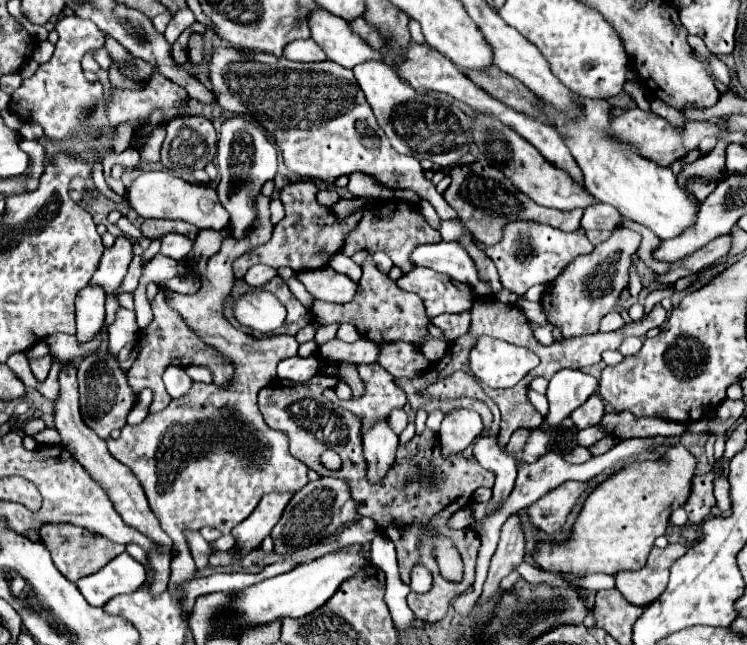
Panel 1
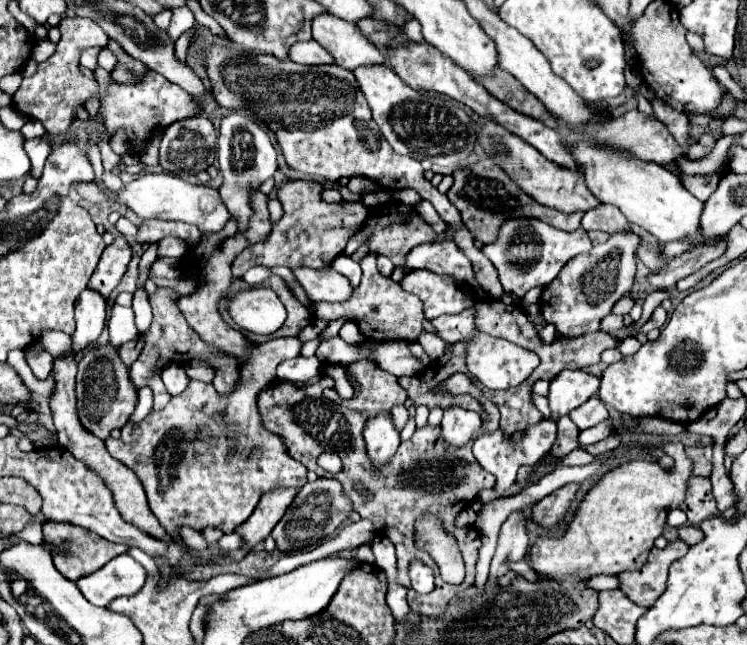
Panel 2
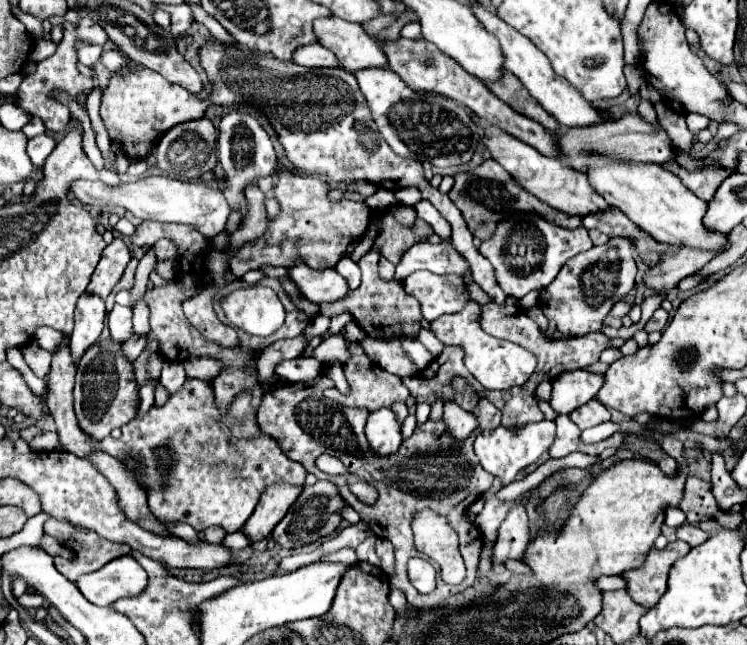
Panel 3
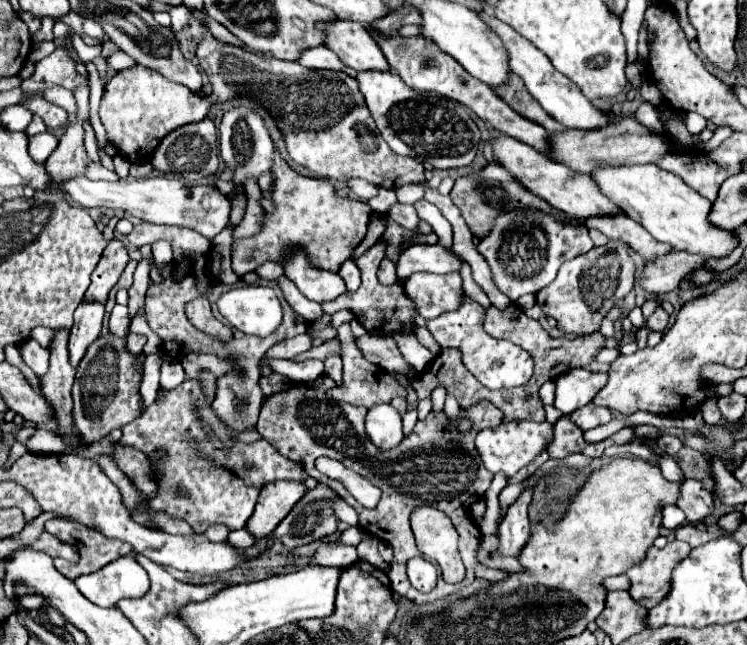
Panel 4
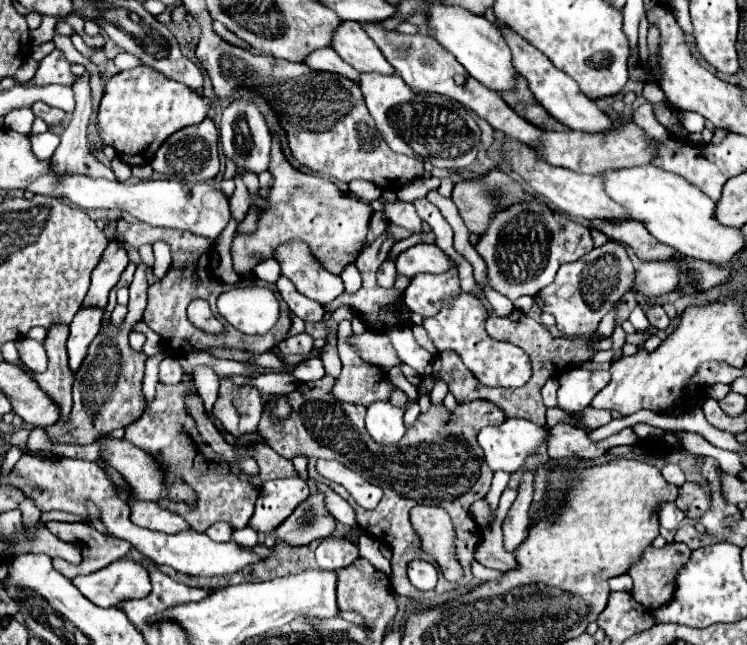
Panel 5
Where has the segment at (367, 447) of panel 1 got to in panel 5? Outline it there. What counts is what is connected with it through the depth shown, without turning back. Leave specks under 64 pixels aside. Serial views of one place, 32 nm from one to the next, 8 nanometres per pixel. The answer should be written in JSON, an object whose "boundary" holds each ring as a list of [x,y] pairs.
{"boundary":[[[378,400],[376,404],[368,406],[366,412],[366,430],[370,432],[370,436],[388,446],[388,444],[396,444],[404,432],[404,412],[406,408],[398,408],[394,404],[390,404],[390,400]]]}

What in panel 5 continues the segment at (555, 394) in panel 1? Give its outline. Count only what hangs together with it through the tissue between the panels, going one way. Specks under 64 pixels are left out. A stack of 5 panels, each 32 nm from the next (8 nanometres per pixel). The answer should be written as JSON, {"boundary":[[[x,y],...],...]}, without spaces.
{"boundary":[[[572,368],[560,374],[560,390],[558,404],[564,412],[580,412],[584,410],[592,398],[608,384],[610,372],[606,370],[586,370]]]}

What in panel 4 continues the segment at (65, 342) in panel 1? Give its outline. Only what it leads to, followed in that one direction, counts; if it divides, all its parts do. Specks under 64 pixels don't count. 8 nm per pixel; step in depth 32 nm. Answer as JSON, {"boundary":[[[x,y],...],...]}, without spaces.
{"boundary":[[[38,326],[38,328],[32,330],[32,338],[34,338],[36,342],[40,342],[44,348],[48,348],[48,344],[52,342],[52,334],[54,334],[54,330],[44,328],[44,326]]]}

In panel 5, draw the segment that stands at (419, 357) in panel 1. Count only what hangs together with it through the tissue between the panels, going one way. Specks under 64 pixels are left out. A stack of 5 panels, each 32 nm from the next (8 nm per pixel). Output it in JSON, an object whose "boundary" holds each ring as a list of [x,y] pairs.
{"boundary":[[[364,332],[364,334],[352,334],[348,338],[348,342],[356,348],[356,352],[372,362],[372,364],[380,364],[382,368],[390,370],[390,368],[398,368],[402,362],[398,360],[390,340],[386,334],[374,334],[374,332]]]}

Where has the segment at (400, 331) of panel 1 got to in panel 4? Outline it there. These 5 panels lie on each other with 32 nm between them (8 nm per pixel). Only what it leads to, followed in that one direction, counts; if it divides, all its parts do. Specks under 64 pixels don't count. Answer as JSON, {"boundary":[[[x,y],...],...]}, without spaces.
{"boundary":[[[376,242],[372,248],[368,248],[368,250],[356,260],[356,266],[358,266],[360,272],[362,272],[362,286],[360,286],[356,292],[348,292],[348,294],[344,294],[344,296],[338,296],[338,298],[332,300],[332,302],[322,304],[324,312],[326,312],[326,314],[334,314],[334,312],[346,308],[346,310],[350,310],[350,312],[360,320],[360,324],[362,324],[368,332],[372,332],[372,334],[392,334],[392,332],[400,332],[400,330],[412,330],[412,326],[414,326],[414,316],[416,316],[418,312],[412,308],[412,304],[410,304],[408,296],[404,294],[402,286],[398,286],[398,284],[382,286],[382,284],[378,282],[378,278],[376,278],[376,270],[378,270],[378,266],[380,266],[382,260],[384,260],[384,244]]]}

